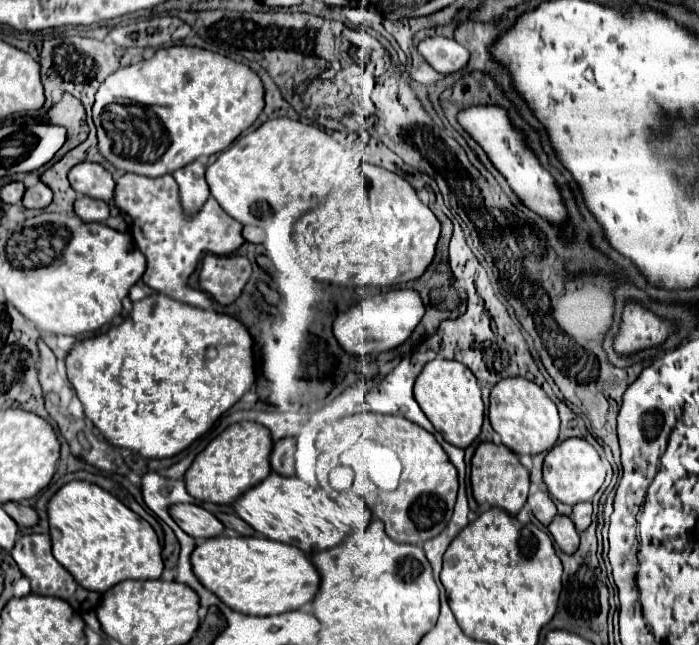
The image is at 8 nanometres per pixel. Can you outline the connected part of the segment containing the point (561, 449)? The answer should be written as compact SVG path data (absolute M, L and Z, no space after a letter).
M569 438L557 446L553 446L543 462L543 480L547 484L549 494L569 506L575 506L579 502L589 502L595 492L601 488L605 480L605 466L597 454L597 450L581 438Z

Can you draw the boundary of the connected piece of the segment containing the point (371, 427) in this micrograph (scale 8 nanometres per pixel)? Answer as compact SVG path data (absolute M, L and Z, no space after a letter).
M359 414L357 418L365 420L365 434L373 436L381 444L393 448L403 464L401 484L391 494L377 494L369 508L373 516L383 520L387 536L395 542L423 546L423 542L435 538L451 520L453 504L457 498L457 470L449 462L445 450L439 446L435 436L425 428L407 422L399 416L385 414Z

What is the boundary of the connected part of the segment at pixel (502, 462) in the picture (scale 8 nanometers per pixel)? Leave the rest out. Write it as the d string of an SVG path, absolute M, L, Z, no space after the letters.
M481 442L471 458L471 490L473 490L473 498L477 500L477 504L499 506L515 516L527 500L529 472L523 468L515 452L511 452L507 446L493 444L493 442Z

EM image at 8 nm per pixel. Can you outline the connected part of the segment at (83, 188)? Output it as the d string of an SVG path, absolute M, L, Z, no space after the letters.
M81 162L81 164L73 166L69 172L69 182L71 182L73 190L77 190L79 194L85 194L89 198L97 198L97 200L105 200L105 202L111 202L111 198L113 198L115 180L103 166L95 164L95 162Z

